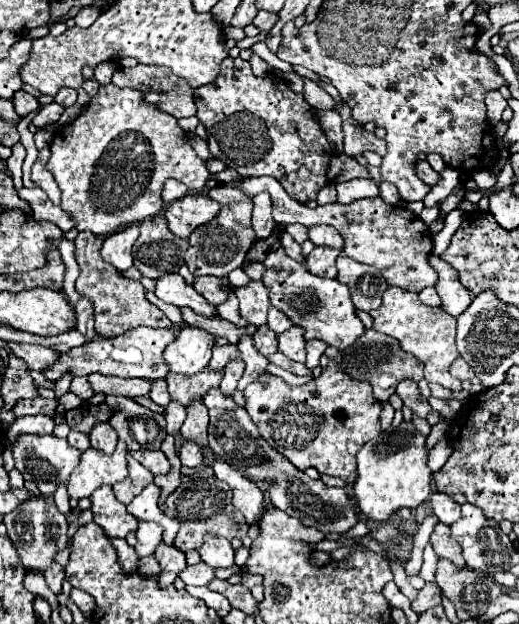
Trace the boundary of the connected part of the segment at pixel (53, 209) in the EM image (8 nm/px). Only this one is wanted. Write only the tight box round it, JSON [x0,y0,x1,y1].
[19,187,75,233]

